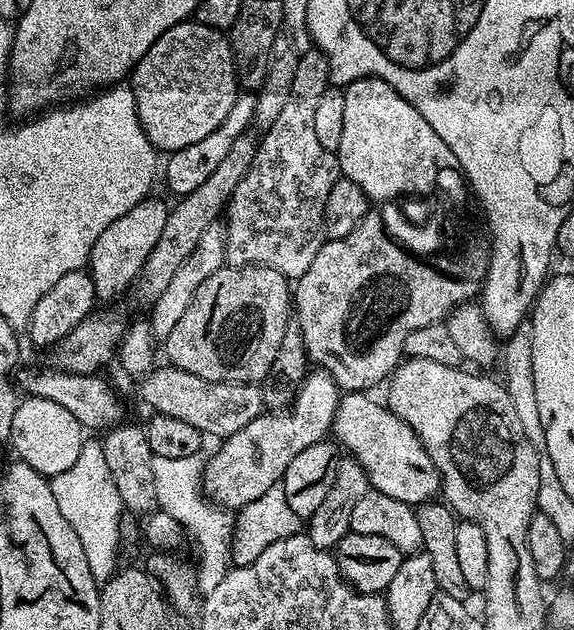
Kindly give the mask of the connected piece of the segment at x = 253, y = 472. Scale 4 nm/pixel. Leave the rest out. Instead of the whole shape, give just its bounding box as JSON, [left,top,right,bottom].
[202,372,340,511]

